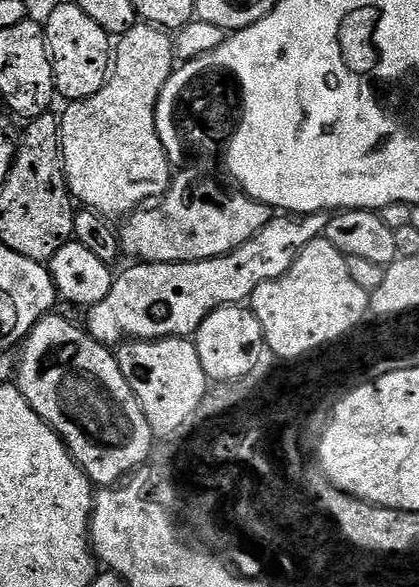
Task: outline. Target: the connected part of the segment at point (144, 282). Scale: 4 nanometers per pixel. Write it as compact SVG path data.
M306 212L301 215L293 214L277 214L274 215L267 222L267 226L263 226L263 230L259 230L259 234L255 234L243 246L239 246L234 252L230 252L227 256L217 256L214 260L191 260L179 264L147 264L144 262L134 263L134 268L129 268L125 273L118 275L114 279L111 290L107 294L107 298L103 298L103 302L94 304L92 308L88 309L87 316L89 316L89 324L87 323L87 331L90 336L99 341L99 343L106 346L117 346L122 342L131 340L163 340L171 336L179 336L182 338L189 338L196 333L197 327L202 324L205 319L209 317L210 312L214 312L216 308L223 308L226 306L241 306L252 297L253 291L259 286L263 286L263 282L279 278L283 274L287 274L287 270L291 270L291 266L295 262L295 258L301 253L304 248L311 242L322 239L324 237L327 226L329 225L329 216L323 212Z

